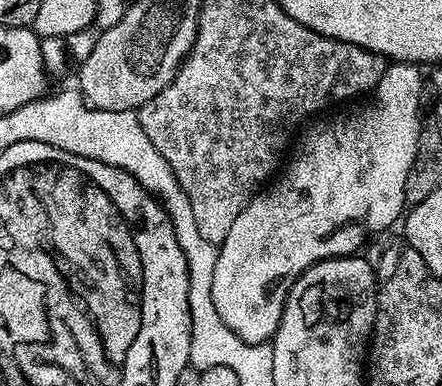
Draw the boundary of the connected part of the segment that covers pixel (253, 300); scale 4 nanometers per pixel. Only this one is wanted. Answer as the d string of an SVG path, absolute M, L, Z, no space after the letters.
M393 63L386 68L383 77L379 77L379 85L375 85L375 89L371 92L371 97L366 98L362 102L366 102L362 107L357 107L354 111L345 111L342 115L326 114L324 117L321 117L326 117L326 119L318 118L316 121L313 121L318 121L318 123L310 122L296 136L295 142L291 147L293 160L289 164L287 164L288 162L284 164L284 167L286 166L285 172L283 172L283 167L280 174L264 190L253 196L253 200L243 209L243 213L239 213L239 217L235 217L235 225L231 225L231 233L227 233L225 240L217 247L215 273L211 273L211 301L215 301L215 309L218 311L219 317L223 317L223 325L227 325L227 329L231 329L231 333L235 333L239 338L248 343L270 342L273 334L279 329L279 321L283 317L283 309L289 296L289 290L293 288L297 278L306 269L313 266L314 263L322 263L324 259L339 259L360 252L363 247L361 242L368 237L369 231L385 231L397 218L397 222L402 218L403 212L407 207L405 201L407 173L411 169L411 161L415 161L417 138L423 126L423 120L420 119L421 71L422 68L416 63Z

